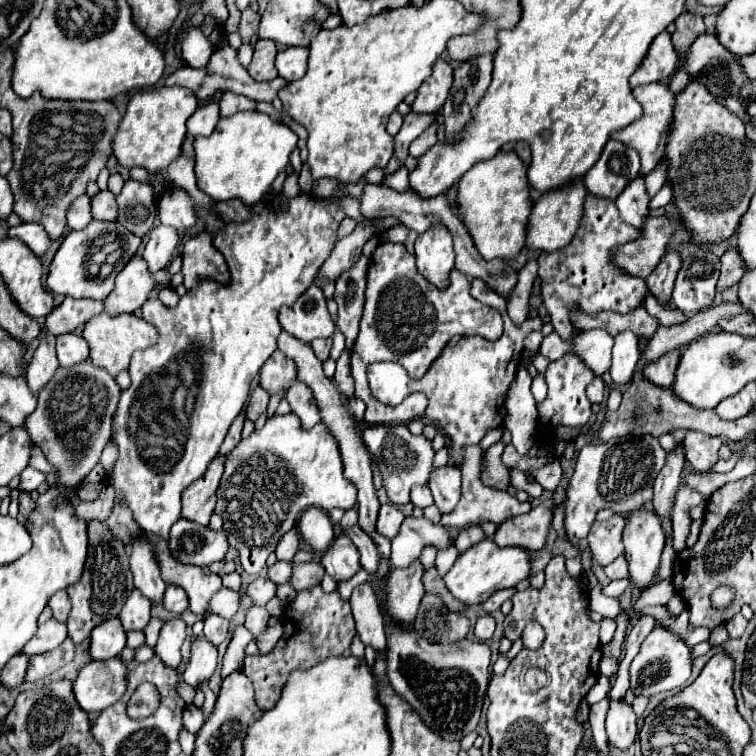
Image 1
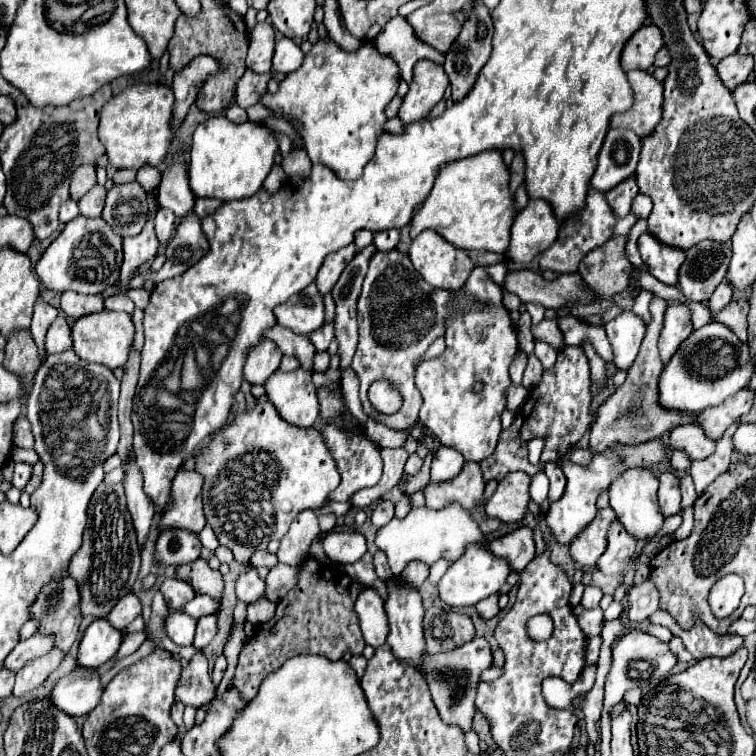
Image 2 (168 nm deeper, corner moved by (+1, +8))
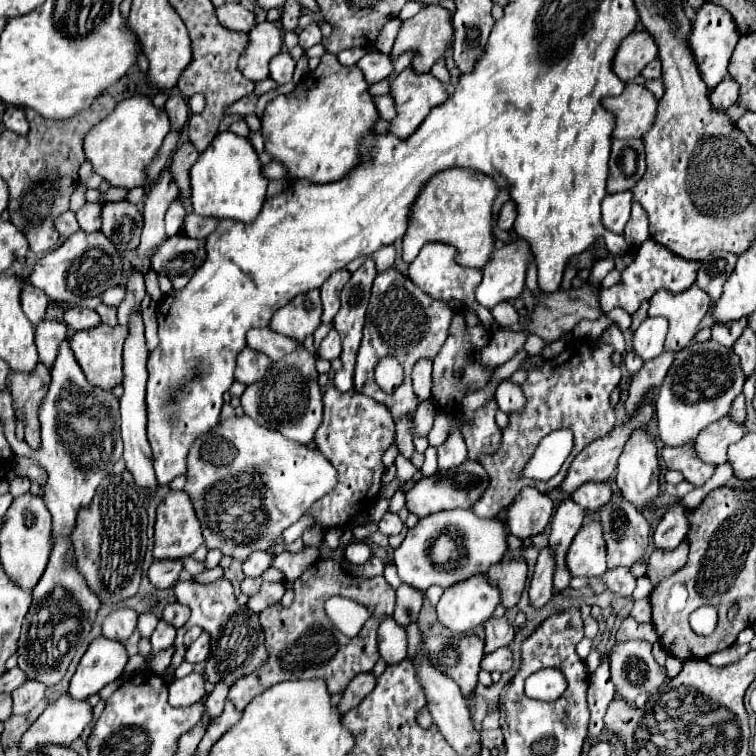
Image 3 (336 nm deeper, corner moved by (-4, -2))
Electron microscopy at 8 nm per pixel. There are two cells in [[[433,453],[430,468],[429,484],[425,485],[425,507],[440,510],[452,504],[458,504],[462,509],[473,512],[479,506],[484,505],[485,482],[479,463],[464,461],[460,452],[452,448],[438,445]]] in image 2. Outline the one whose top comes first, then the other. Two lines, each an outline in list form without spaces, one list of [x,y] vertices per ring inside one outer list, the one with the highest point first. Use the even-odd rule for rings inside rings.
[[[438,445],[433,453],[433,460],[430,468],[429,483],[442,484],[455,480],[465,464],[460,452],[452,448]]]
[[[465,462],[455,480],[425,485],[425,507],[440,510],[456,503],[471,513],[485,504],[485,482],[480,464]]]

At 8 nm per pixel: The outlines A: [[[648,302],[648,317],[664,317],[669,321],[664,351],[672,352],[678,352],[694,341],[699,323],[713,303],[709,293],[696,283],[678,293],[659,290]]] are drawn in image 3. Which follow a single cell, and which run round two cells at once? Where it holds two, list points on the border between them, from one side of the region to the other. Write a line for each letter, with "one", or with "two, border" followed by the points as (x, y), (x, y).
A: one

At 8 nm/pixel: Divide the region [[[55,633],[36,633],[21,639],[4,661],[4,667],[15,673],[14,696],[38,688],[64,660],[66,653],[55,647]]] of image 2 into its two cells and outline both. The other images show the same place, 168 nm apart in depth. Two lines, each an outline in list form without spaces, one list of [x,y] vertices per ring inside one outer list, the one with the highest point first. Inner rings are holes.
[[[36,633],[29,638],[21,639],[12,649],[4,661],[4,667],[11,672],[19,672],[24,665],[28,665],[33,658],[47,654],[48,651],[55,648],[55,633]]]
[[[55,647],[47,654],[33,658],[28,665],[24,665],[19,672],[15,672],[13,695],[22,696],[38,688],[60,666],[64,656],[66,653]]]

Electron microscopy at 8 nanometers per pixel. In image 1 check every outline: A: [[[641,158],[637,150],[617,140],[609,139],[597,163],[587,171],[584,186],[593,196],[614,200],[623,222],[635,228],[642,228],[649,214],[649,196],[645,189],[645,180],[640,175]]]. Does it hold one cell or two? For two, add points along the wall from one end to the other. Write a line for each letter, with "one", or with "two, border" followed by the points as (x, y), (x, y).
A: two, border (639, 174), (623, 189), (615, 200)

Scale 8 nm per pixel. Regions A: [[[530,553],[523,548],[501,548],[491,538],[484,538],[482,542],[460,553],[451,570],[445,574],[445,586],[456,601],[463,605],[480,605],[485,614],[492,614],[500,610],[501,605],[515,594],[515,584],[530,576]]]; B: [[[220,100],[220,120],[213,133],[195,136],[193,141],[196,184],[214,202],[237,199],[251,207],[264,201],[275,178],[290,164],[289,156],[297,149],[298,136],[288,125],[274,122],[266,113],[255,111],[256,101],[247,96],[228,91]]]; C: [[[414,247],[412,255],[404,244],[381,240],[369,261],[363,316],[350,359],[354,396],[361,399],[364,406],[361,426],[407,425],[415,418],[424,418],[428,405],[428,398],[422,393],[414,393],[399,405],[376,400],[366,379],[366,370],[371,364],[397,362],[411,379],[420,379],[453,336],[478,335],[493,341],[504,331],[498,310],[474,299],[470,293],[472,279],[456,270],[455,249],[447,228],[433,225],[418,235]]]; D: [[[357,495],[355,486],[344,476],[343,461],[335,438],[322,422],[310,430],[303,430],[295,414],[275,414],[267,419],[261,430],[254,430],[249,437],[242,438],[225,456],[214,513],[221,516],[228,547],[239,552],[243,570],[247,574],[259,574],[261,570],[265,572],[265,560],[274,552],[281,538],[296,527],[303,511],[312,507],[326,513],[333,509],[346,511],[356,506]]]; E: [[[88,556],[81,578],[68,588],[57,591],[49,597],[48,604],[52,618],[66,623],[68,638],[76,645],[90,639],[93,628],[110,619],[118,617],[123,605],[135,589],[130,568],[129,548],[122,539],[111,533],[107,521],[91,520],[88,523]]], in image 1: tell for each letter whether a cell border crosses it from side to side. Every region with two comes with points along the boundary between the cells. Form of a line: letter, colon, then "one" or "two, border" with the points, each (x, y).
A: two, border (513, 588), (495, 591), (480, 605)
B: two, border (254, 111), (243, 110), (233, 115), (220, 117)
C: two, border (414, 255), (416, 269), (440, 288), (445, 288), (449, 284), (450, 273), (455, 268)
D: one
E: two, border (66, 589), (71, 605), (65, 620), (66, 622)

